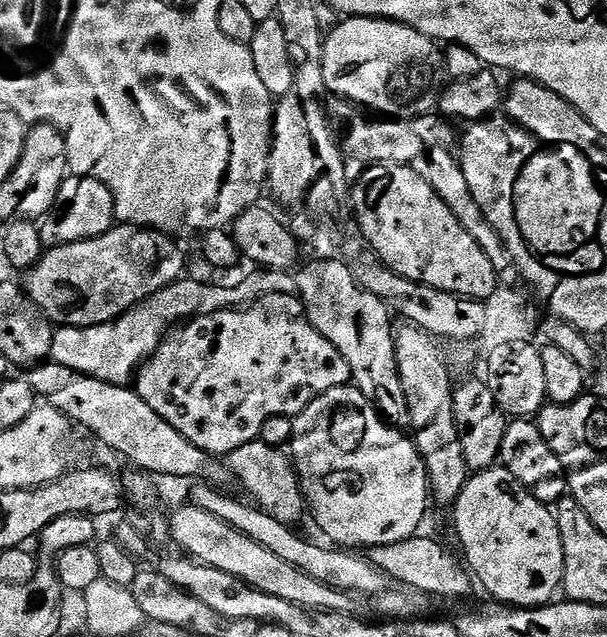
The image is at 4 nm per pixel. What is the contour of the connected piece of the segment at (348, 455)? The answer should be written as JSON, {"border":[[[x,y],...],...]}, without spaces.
{"border":[[[353,385],[345,387],[333,387],[328,389],[328,393],[324,393],[306,406],[303,411],[293,416],[294,435],[290,438],[288,444],[289,454],[292,456],[292,462],[295,471],[298,472],[298,477],[302,485],[302,497],[306,501],[308,515],[314,518],[314,523],[327,535],[331,544],[337,545],[342,549],[360,549],[363,547],[369,549],[371,547],[379,547],[380,545],[392,545],[399,543],[405,539],[413,539],[419,534],[418,526],[422,523],[422,518],[426,515],[426,501],[428,502],[428,484],[425,461],[419,455],[413,438],[406,439],[401,430],[396,427],[391,427],[386,420],[378,414],[378,408],[374,404],[369,403],[364,397],[364,393],[360,393],[358,388]]]}

